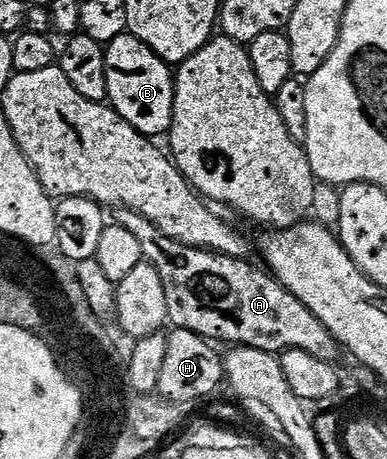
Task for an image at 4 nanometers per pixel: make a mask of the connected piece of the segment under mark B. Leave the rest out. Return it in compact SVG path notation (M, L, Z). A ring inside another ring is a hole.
M123 34L105 45L108 103L115 112L147 138L165 137L174 117L174 77L171 65L160 59L140 38Z

